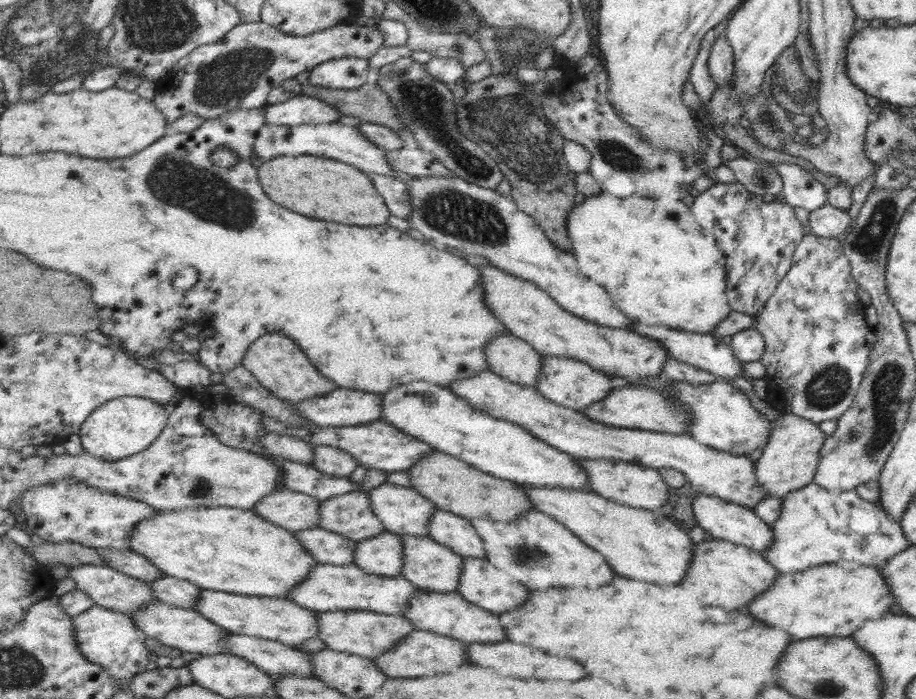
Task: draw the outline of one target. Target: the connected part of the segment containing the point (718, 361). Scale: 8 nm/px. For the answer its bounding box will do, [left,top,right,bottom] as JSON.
[631,320,743,379]

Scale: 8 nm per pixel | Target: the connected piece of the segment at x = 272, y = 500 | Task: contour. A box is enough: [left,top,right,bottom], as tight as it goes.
[254,490,322,531]

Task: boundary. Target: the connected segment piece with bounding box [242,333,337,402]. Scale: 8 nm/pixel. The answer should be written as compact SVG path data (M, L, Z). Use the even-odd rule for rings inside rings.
M271 333L259 337L259 340L256 340L245 354L242 365L251 370L253 375L263 383L263 386L275 393L277 397L292 402L325 396L337 388L335 382L331 382L329 378L325 378L321 374L321 371L297 346L297 342L293 338L281 333Z

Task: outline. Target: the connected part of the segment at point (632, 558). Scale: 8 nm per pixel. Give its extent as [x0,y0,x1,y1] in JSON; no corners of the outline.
[521,486,695,585]

